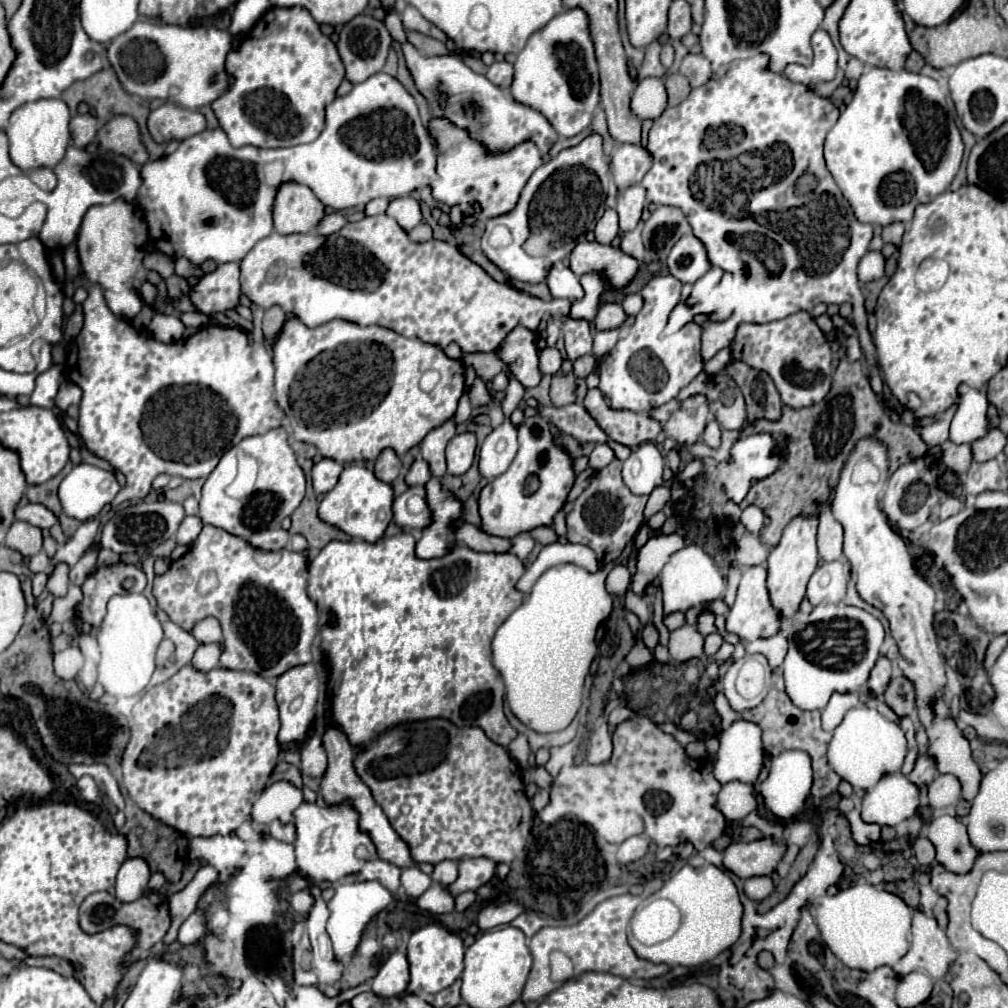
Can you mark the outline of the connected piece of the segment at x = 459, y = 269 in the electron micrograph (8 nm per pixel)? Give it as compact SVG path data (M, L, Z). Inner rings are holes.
M384 213L364 217L356 223L346 223L338 233L328 237L316 233L270 233L240 261L240 289L254 305L262 309L280 305L286 313L294 313L308 327L318 327L332 319L344 319L356 325L388 327L404 337L418 337L420 341L440 345L442 349L456 341L464 353L496 351L506 333L520 323L518 307L528 299L528 295L514 287L494 281L452 243L436 239L426 243L410 241L400 225Z

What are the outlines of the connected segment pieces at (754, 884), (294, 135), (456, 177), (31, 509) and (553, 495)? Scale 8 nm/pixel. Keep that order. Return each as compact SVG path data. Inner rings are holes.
M764 875L764 877L750 877L750 879L744 881L744 893L752 901L766 899L772 893L772 889L774 889L774 881L768 875Z
M302 7L292 9L270 9L264 19L260 19L252 31L246 35L236 51L228 53L226 71L234 79L232 85L212 103L218 117L220 129L228 135L234 147L292 147L300 143L314 141L324 129L324 109L334 101L336 89L344 79L344 65L336 51L336 45L322 35L318 23Z
M432 117L428 133L436 141L436 177L430 181L432 197L448 207L460 205L464 217L474 215L474 203L480 205L478 219L492 219L510 213L516 207L520 189L524 189L528 177L544 163L542 153L530 139L510 151L492 153L480 145L480 141L472 139L466 129L452 125L446 117Z
M34 503L16 507L14 515L16 515L16 519L26 521L30 525L36 525L40 529L50 529L56 523L56 515L50 509L46 509L44 505L34 505Z
M536 415L528 417L520 423L518 427L518 455L514 457L512 465L508 471L494 481L490 481L482 493L480 493L480 517L482 517L482 529L490 535L498 537L514 537L518 533L530 531L540 525L552 525L552 517L558 513L558 509L566 503L566 495L574 485L576 473L572 469L572 459L570 455L554 445L552 433L550 433L550 423ZM528 475L536 475L540 485L534 493L526 495L524 493L524 483Z

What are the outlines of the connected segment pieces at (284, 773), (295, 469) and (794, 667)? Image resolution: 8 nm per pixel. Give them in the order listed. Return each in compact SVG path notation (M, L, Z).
M278 765L272 773L272 781L288 781L296 787L302 787L302 779L300 779L300 769L294 765Z
M284 427L272 429L264 435L256 437L246 437L238 443L240 449L252 449L252 457L258 461L258 479L254 485L254 493L246 499L232 499L226 497L226 471L232 467L232 461L228 455L220 459L218 467L210 473L202 487L202 499L200 499L200 519L208 525L220 527L236 537L248 539L256 531L262 529L272 529L280 527L282 519L288 517L304 499L304 489L306 489L306 479L304 473L296 461L296 453L288 443L288 433Z
M844 603L818 605L812 609L812 613L808 613L808 615L796 613L790 619L786 639L788 639L788 653L782 663L786 693L796 707L806 709L806 711L812 711L812 709L822 711L834 691L856 693L866 685L870 669L874 667L874 663L880 655L880 645L884 641L884 627L874 615L870 615L868 611L864 611L860 607L852 607L852 605L844 605Z

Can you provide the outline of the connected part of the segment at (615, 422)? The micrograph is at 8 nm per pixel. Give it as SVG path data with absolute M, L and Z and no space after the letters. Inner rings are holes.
M590 389L584 397L584 407L590 417L600 425L608 439L626 445L638 447L650 443L662 431L662 425L650 417L650 413L634 413L628 409L612 409L602 397L600 389Z

